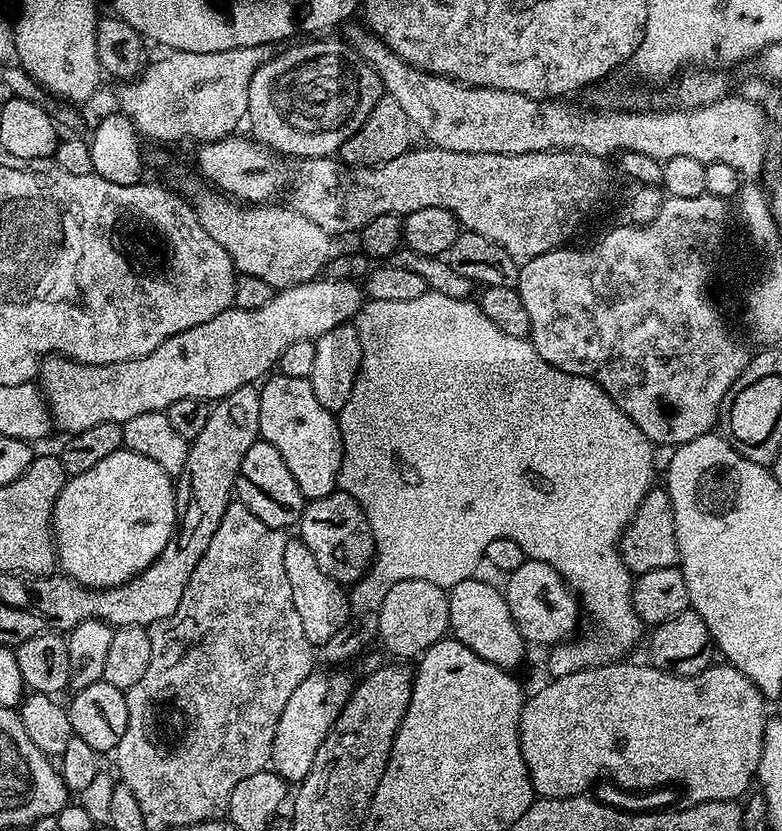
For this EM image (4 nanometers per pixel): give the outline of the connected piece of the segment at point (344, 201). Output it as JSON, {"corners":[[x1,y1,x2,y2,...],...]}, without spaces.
{"corners":[[419,146,413,147,406,154,402,154,398,158,394,158,390,162,380,164,376,168,349,168,347,164,336,158,327,156,313,156,304,158,299,161,300,164,296,168,296,177,291,177,290,192,292,188,291,207,296,208,302,214,306,214,306,218,310,218,310,222,315,222,317,226,322,226,322,230,326,230,330,234,336,232,352,232,359,233,360,229,365,228,374,218,378,218,382,214,407,214,414,210,426,210,426,206,442,206,442,210,450,210,450,214,454,214,460,219,461,225,467,231,474,234,482,234,482,238,490,238,490,242,498,242,498,246,502,246,502,250,506,250,506,254,510,254,516,261,523,262,546,254,550,250,561,247,576,231,580,228,580,223,599,206,604,200,604,195,608,192,608,187,612,184,612,176,608,173,605,157,595,156,594,154,586,154,585,152,574,152,571,150,561,150,559,152,531,152,530,154,462,154,454,150,446,150,435,146]]}

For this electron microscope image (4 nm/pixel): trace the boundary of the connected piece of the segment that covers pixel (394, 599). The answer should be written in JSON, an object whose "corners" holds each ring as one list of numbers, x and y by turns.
{"corners":[[407,580,406,582,394,582,394,586,390,586,390,590,386,590,386,598,374,617,374,623,378,640,384,643,383,651,389,657,413,656,413,658,419,658,423,656,427,648,445,639,446,633,449,631,449,618,450,606,445,589,434,586,434,582]]}

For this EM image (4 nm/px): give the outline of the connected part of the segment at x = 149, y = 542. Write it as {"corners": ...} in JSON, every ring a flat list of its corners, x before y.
{"corners":[[119,448,114,454,107,458,102,458,102,462,97,462,95,466,90,466,77,476,68,476,64,481,62,490,58,494,56,504,52,507,52,531,56,537,56,558,58,568,63,575,70,577,71,580,77,580,83,588,113,588,119,584,132,580,135,576,140,576,142,570,146,570,156,559,162,550,166,550,166,542,170,542,172,533,176,530,176,484,173,477,158,466,158,462,153,462,151,458,145,458,142,454,134,454,130,449]]}

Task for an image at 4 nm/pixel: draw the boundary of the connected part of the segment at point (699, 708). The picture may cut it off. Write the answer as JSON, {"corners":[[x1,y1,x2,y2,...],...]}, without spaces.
{"corners":[[648,662,628,663,599,664,597,668,583,668,574,674,557,676,549,679,547,681,549,684,545,688,538,689,533,696,531,693,525,699,524,709,520,715,520,749,522,758,528,767,528,776,532,779,533,789,544,798,583,796,589,791,588,787,591,784,596,784,599,780,613,780,614,783,621,784,624,788,660,788,663,784,677,784,678,787,684,788,692,804,722,802,723,800,739,801,749,791,747,788,751,784,753,787,758,762,762,758,766,698,758,690,758,686,754,686,754,682,750,682,750,678,742,674,742,670,738,670,733,664,727,662,713,663,706,670,702,670,698,676,675,676,669,672,663,672,661,668,653,668]]}

